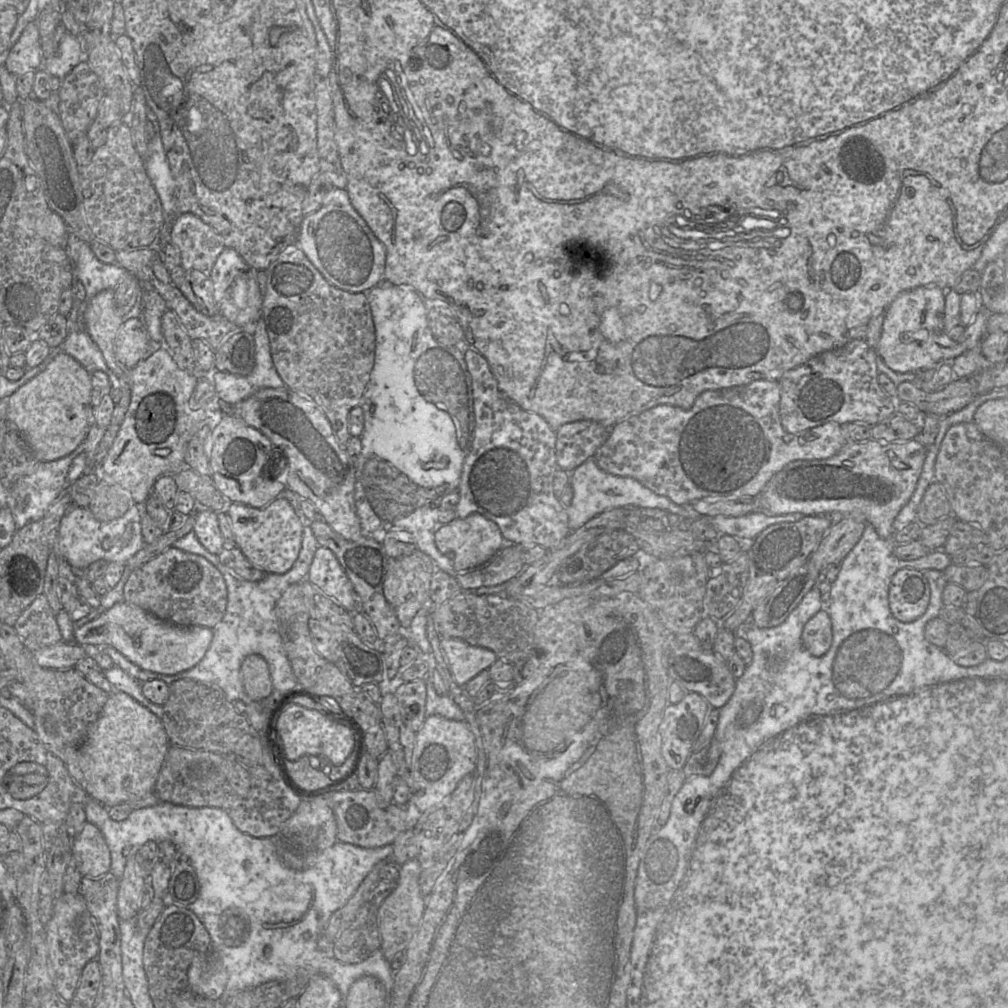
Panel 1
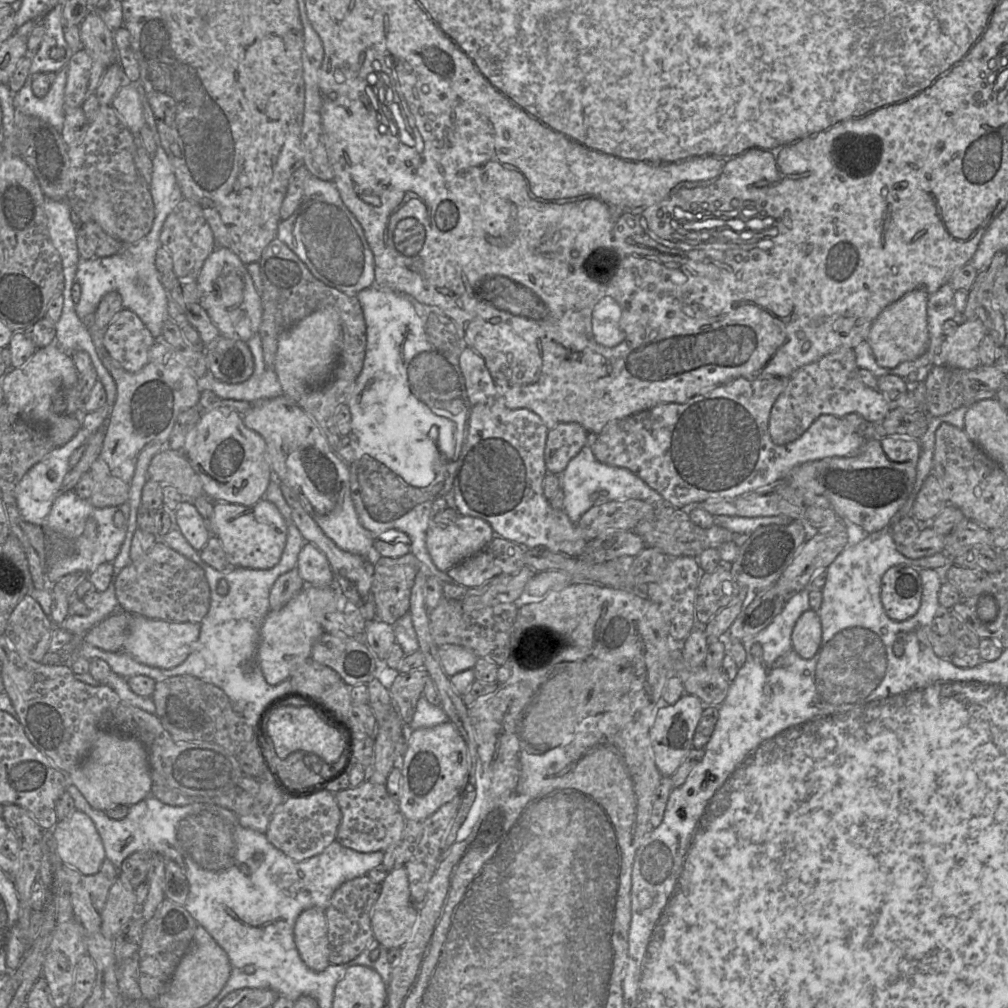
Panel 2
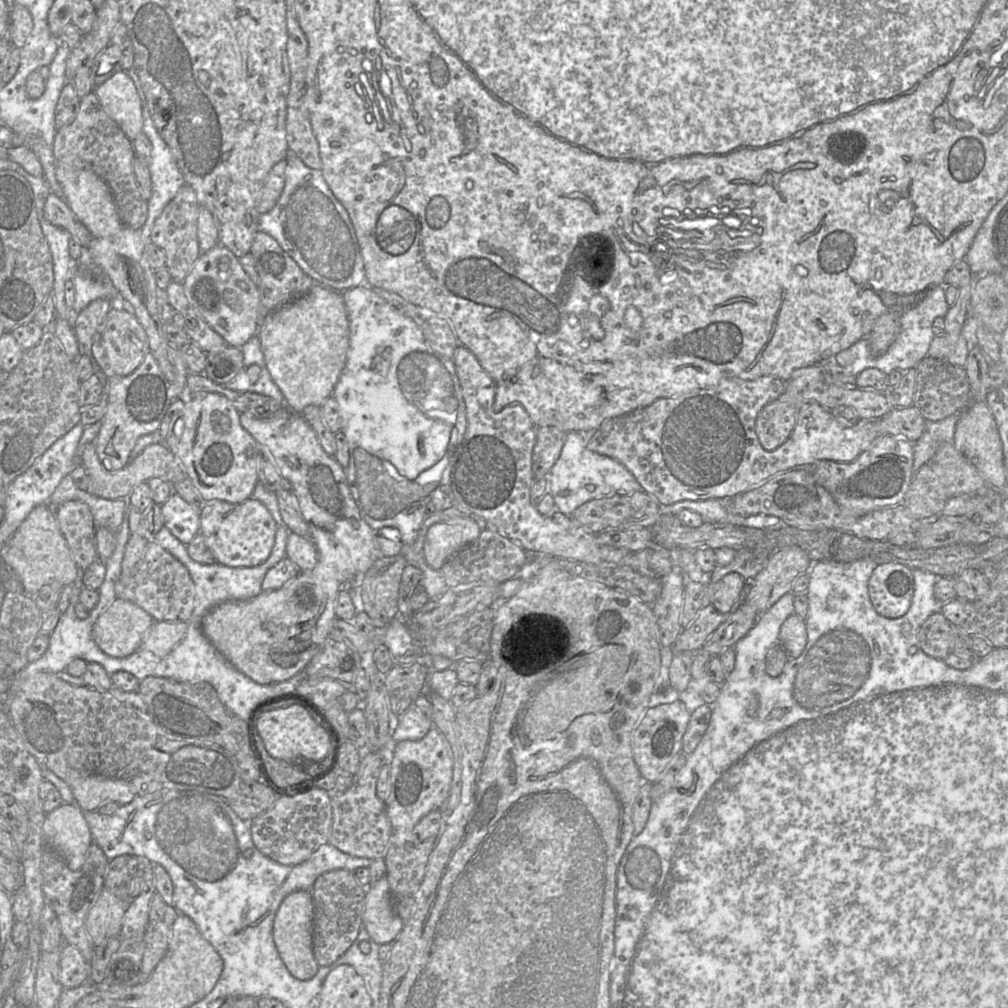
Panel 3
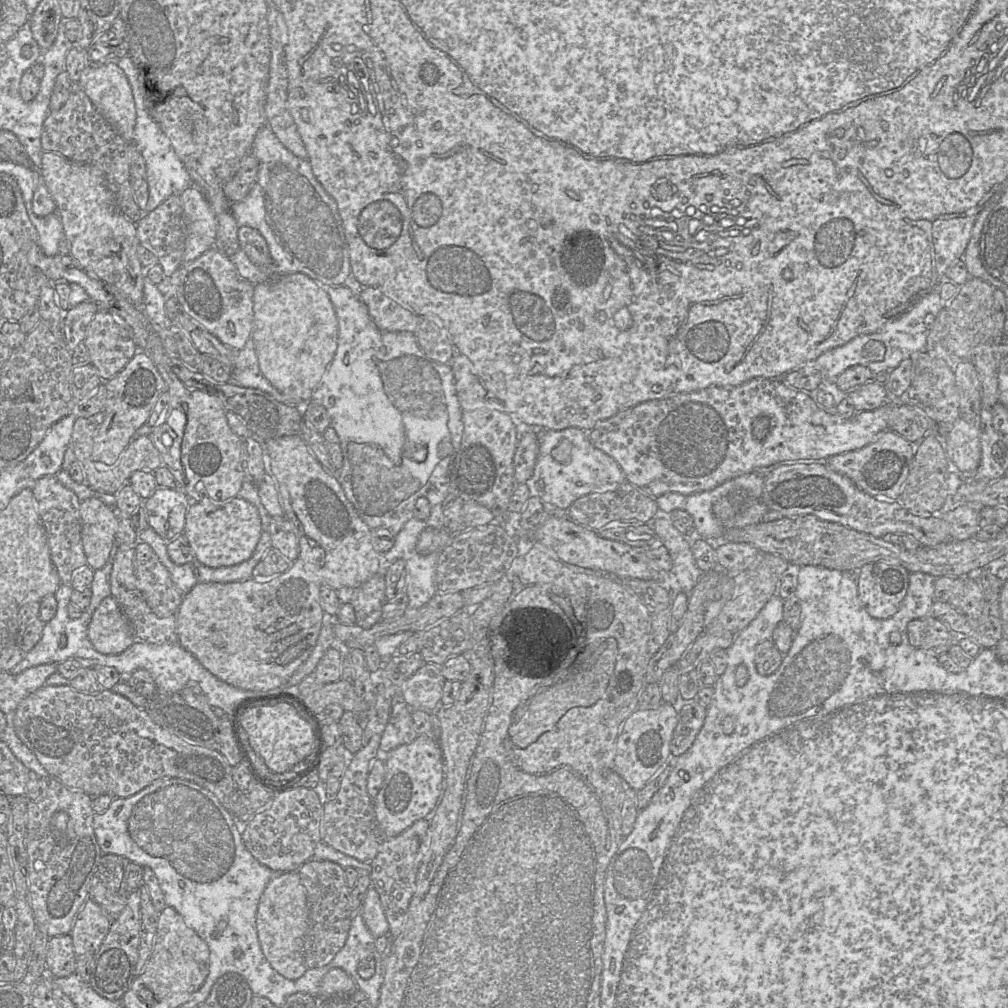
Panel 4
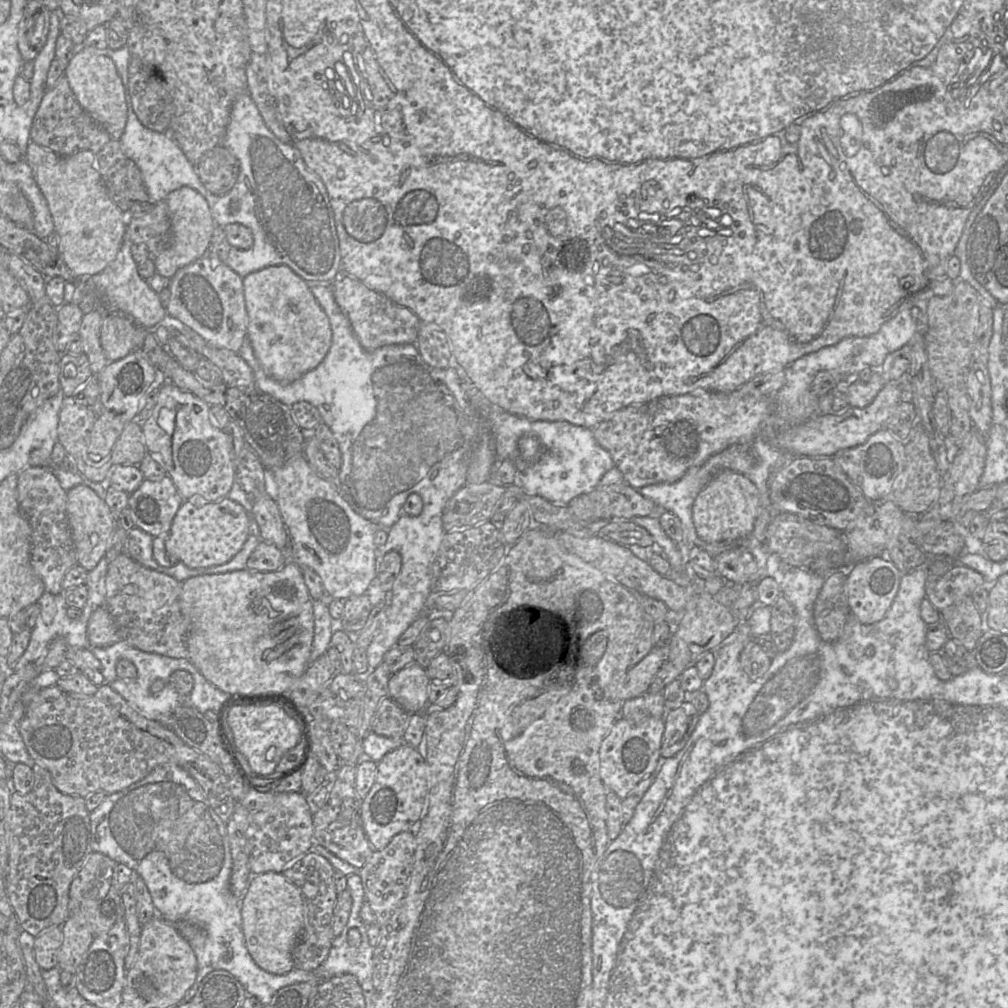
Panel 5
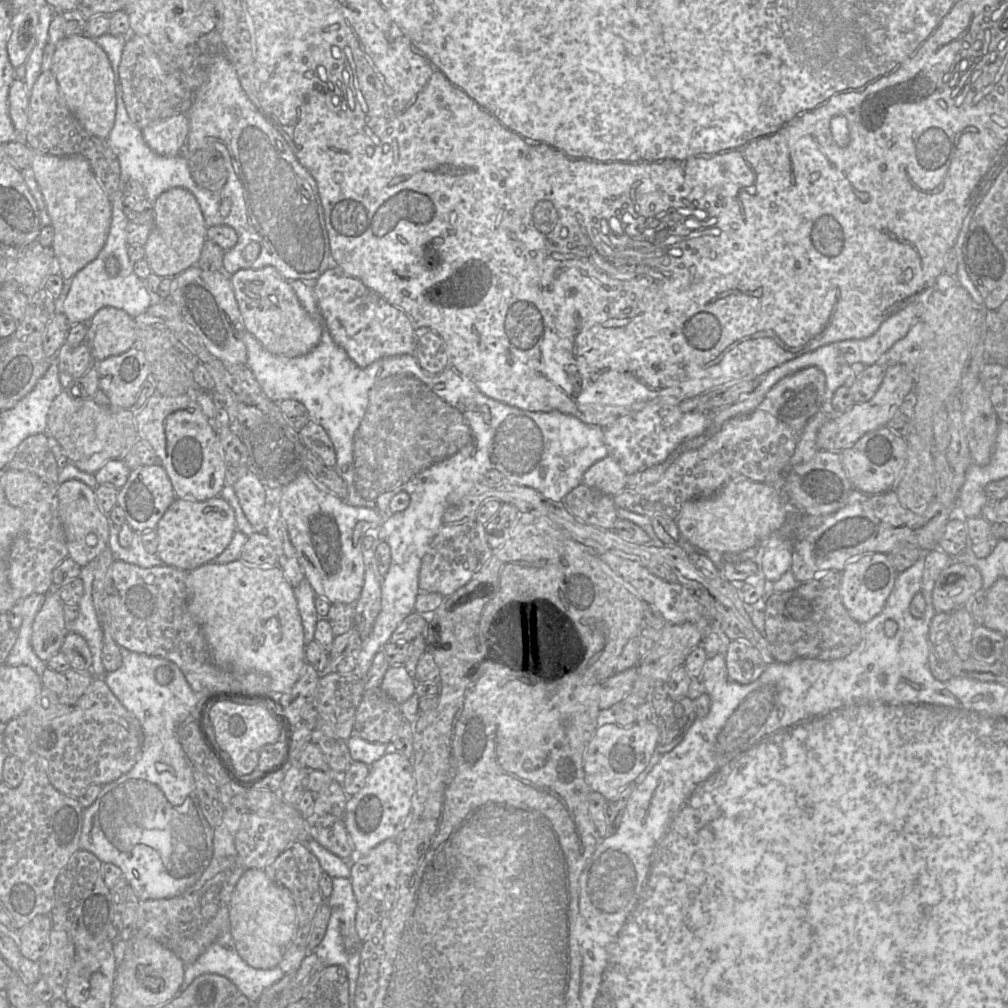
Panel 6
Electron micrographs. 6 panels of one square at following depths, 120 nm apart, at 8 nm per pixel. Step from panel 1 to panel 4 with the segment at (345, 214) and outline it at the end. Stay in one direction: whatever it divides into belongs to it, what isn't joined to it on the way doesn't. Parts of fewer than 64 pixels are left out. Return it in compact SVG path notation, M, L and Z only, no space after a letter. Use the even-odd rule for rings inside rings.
M268 126L255 136L251 154L259 163L256 183L243 200L230 205L238 225L249 226L262 234L278 274L299 272L322 286L356 286L351 280L349 249L337 204L316 179L308 159L299 158L286 149Z

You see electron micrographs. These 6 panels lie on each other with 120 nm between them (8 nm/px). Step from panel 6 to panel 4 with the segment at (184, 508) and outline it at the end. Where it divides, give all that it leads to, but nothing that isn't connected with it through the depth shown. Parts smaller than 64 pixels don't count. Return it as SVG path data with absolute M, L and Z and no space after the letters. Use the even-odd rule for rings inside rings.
M238 496L222 502L191 502L182 534L200 564L211 568L233 566L253 555L262 534L261 519L256 507Z

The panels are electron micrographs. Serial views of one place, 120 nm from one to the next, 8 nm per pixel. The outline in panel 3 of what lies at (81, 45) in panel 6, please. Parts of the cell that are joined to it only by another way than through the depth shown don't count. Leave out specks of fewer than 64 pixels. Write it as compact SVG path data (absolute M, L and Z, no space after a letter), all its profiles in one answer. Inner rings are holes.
M120 70L94 88L106 113L133 141L143 128L142 104L136 87L127 72Z

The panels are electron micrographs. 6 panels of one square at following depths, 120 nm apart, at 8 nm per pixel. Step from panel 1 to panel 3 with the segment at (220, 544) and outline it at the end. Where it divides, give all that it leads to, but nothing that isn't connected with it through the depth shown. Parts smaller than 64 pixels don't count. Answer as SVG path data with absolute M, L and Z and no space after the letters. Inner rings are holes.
M172 493L161 505L166 527L181 543L188 545L199 534L200 512L184 501L177 493Z

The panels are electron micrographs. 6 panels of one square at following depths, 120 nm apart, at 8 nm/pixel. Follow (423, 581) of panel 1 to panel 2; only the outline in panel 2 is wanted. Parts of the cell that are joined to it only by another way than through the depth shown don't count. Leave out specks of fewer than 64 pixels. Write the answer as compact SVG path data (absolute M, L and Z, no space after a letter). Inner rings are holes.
M411 553L399 558L374 557L371 592L376 618L393 626L409 612L411 590L421 562Z

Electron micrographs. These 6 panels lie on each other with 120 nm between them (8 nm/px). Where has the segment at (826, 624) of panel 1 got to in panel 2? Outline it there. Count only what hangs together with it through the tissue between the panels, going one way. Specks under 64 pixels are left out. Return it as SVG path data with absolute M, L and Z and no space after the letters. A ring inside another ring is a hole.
M817 611L804 612L795 623L791 634L792 646L803 659L811 659L822 643L822 626Z

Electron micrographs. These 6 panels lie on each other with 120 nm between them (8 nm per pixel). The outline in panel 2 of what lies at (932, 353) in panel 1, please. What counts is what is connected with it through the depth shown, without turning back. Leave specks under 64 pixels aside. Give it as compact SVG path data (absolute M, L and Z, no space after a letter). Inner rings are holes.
M924 289L913 290L886 306L873 322L866 342L870 345L877 364L895 368L900 363L921 356L928 348L927 302L929 294Z

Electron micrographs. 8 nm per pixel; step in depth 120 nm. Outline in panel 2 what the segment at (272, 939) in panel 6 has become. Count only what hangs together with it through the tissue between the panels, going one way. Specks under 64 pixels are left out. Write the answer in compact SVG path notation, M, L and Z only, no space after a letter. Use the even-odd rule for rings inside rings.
M304 910L295 922L294 940L300 957L308 968L320 972L330 965L324 910Z

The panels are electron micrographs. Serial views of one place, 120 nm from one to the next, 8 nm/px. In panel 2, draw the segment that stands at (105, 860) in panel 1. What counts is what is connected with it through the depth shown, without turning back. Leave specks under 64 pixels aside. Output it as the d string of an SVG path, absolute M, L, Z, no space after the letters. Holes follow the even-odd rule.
M76 810L69 817L59 820L52 829L55 848L61 861L84 875L96 874L106 859L102 839L95 824L85 813Z

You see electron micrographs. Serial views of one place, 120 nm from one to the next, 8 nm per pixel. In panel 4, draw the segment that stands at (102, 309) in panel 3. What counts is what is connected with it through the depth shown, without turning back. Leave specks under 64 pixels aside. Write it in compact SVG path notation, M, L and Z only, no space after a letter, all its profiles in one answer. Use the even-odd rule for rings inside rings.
M88 300L64 312L62 332L68 350L72 352L79 343L84 341L86 329L97 311L99 311L98 307Z

